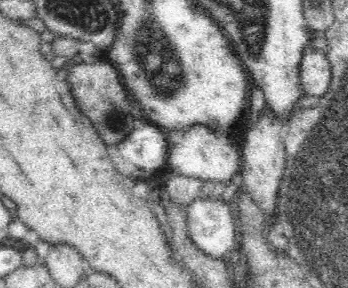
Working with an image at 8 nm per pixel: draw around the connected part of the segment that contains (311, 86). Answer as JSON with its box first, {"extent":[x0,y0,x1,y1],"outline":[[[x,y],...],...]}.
{"extent":[299,46,332,97],"outline":[[[307,46],[299,61],[299,76],[304,94],[322,97],[332,79],[330,61],[325,54],[313,52],[313,49]]]}

